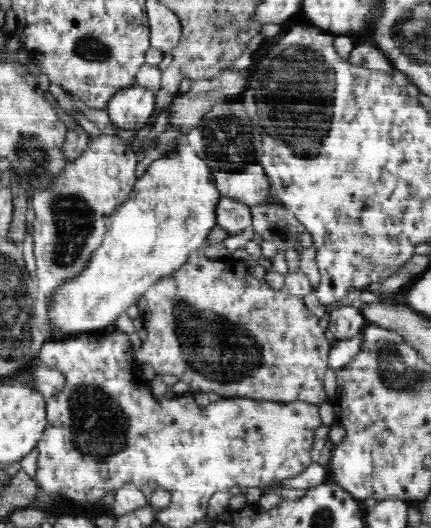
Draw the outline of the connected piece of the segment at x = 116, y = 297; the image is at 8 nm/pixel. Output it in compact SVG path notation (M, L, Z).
M187 142L180 143L172 150L155 159L143 176L136 179L129 197L108 219L104 246L96 252L92 264L83 272L82 278L70 282L58 296L51 314L45 314L55 321L63 334L83 335L100 333L114 324L118 314L138 301L147 290L163 277L182 267L189 255L198 251L207 241L211 231L218 225L217 208L221 199L214 173L208 163L200 158L194 147Z

